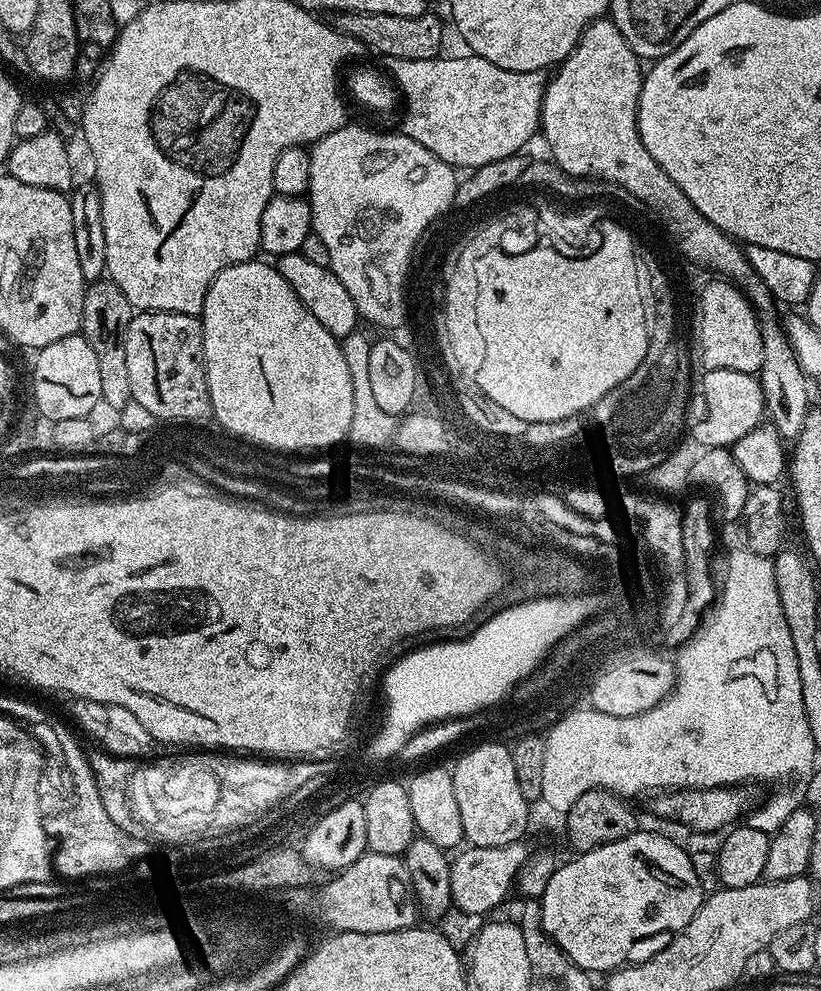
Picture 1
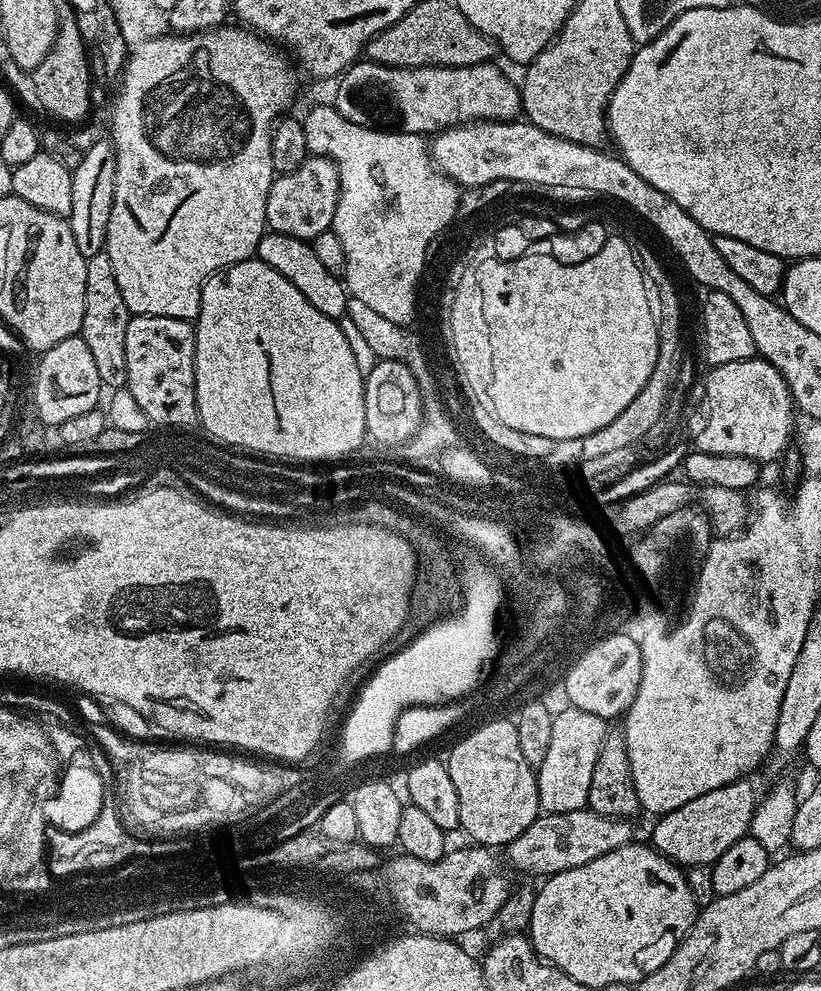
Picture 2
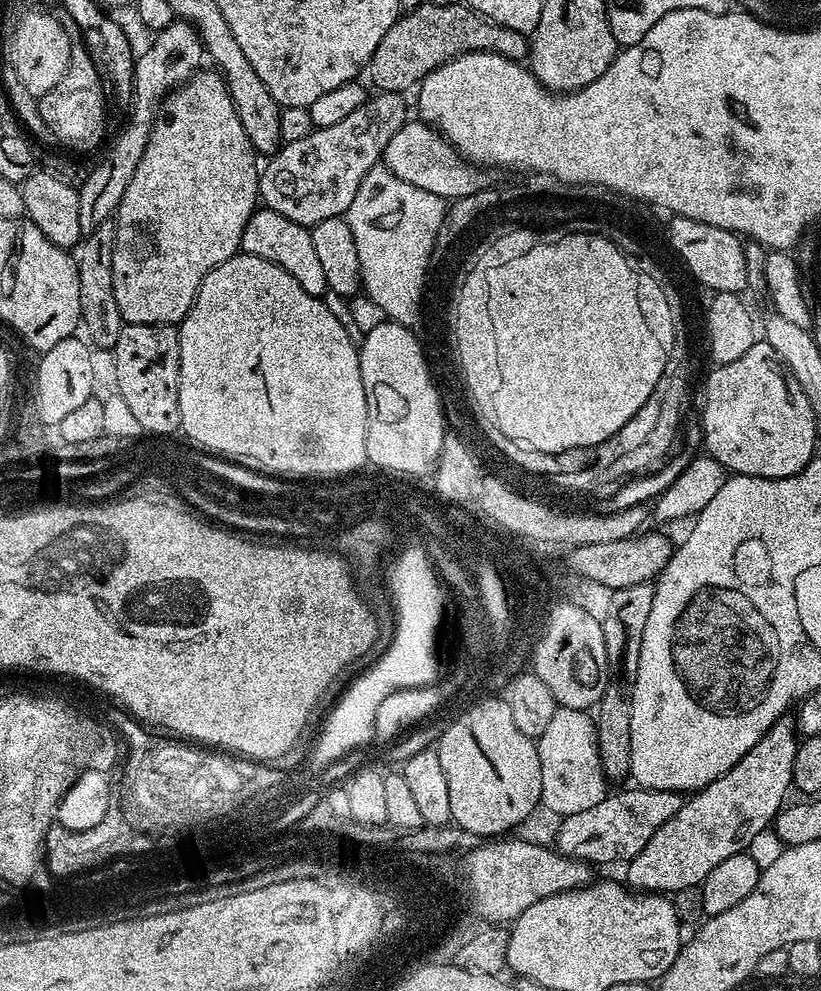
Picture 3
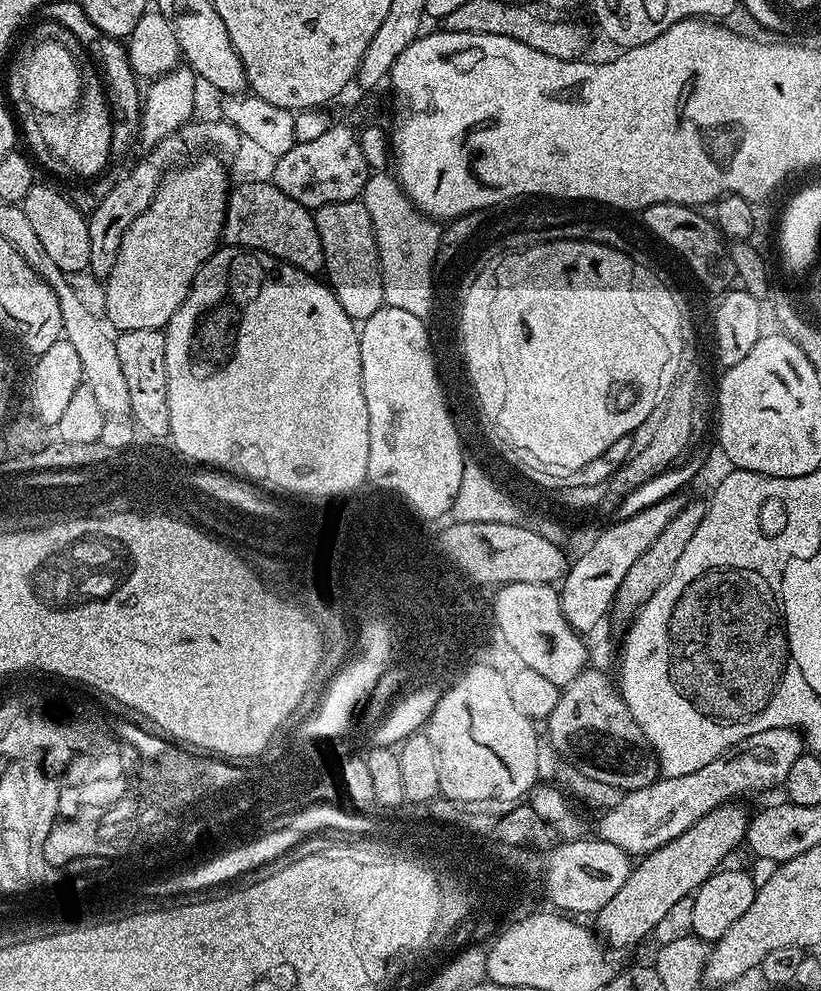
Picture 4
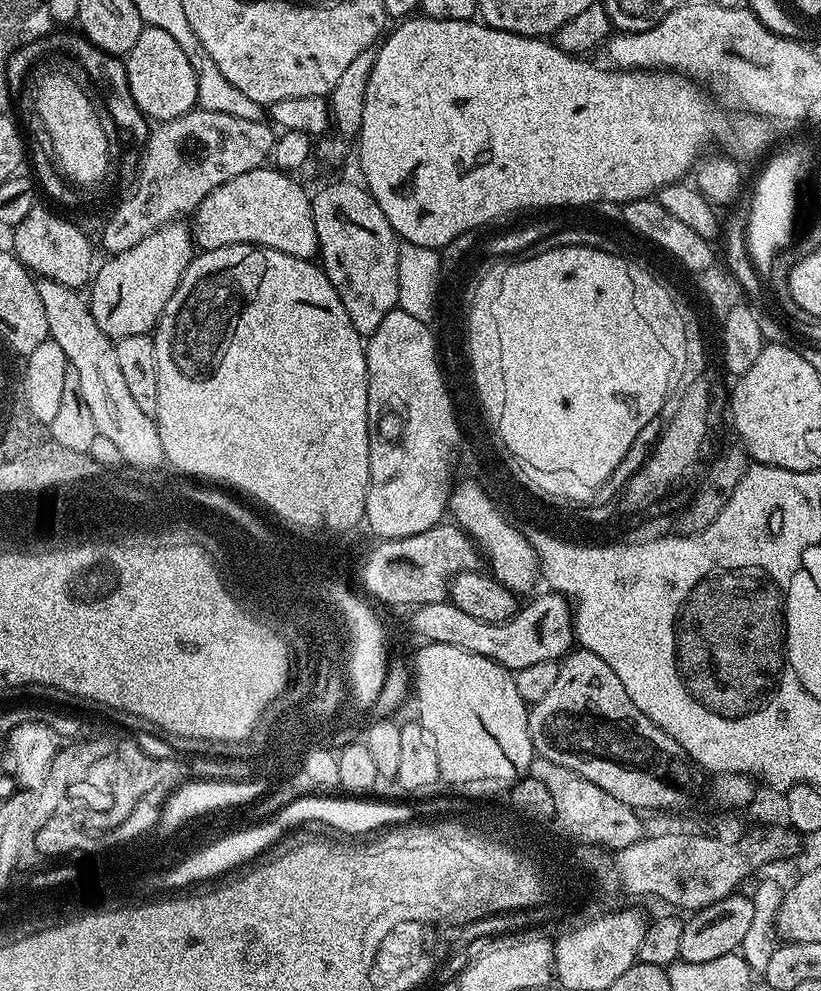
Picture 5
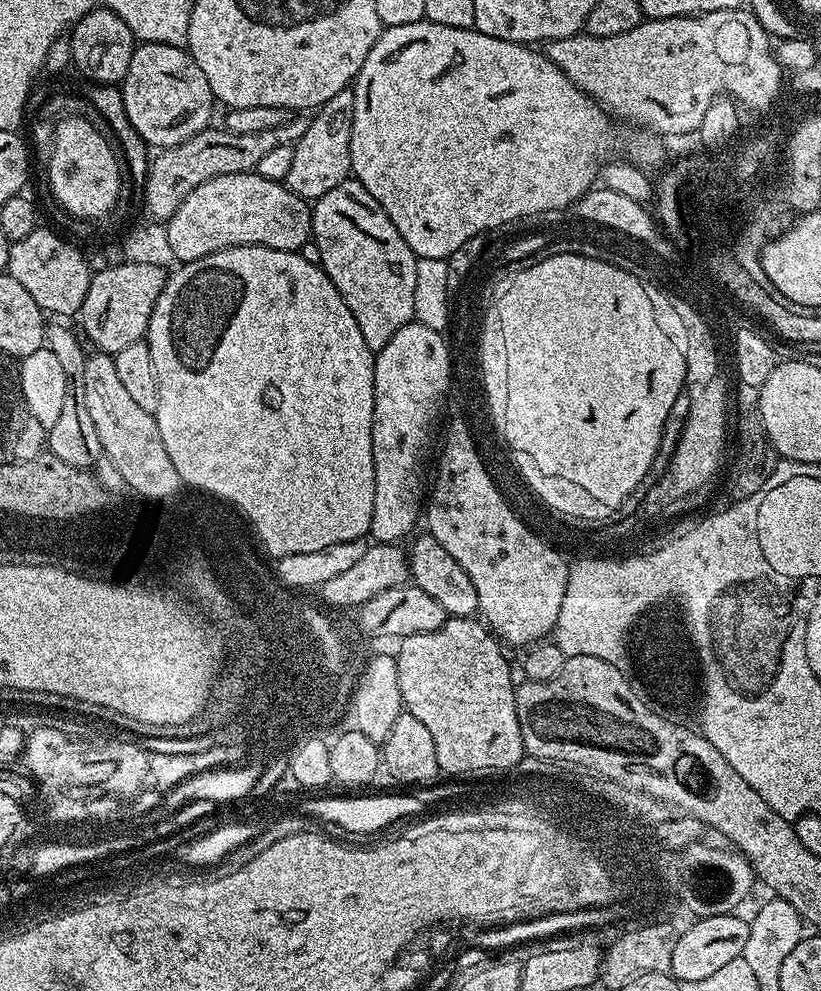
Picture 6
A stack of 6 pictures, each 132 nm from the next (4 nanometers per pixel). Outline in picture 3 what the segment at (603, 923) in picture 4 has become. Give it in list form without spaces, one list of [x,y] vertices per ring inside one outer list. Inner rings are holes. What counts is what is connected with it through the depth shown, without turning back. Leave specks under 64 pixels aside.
[[[785,714],[779,720],[775,720],[770,730],[766,730],[766,734],[762,734],[762,738],[754,742],[754,746],[750,746],[746,754],[742,754],[742,758],[733,768],[726,770],[726,774],[714,778],[699,792],[691,793],[678,810],[678,814],[674,814],[670,822],[658,826],[654,838],[650,838],[646,846],[642,846],[642,850],[633,860],[627,861],[626,880],[633,889],[657,894],[674,894],[678,890],[686,890],[686,886],[703,885],[704,879],[708,877],[710,870],[714,870],[714,866],[719,866],[724,859],[747,850],[754,838],[769,831],[770,825],[789,799],[788,792],[793,791],[792,775],[798,743],[798,724],[790,717],[791,715]]]

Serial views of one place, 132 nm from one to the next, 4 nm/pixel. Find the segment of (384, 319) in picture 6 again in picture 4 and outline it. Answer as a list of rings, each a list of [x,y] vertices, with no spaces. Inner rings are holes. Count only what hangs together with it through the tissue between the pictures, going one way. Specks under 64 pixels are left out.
[[[355,199],[350,202],[332,202],[330,206],[315,209],[314,215],[318,238],[322,238],[323,275],[328,287],[338,302],[342,302],[342,310],[346,310],[352,320],[368,320],[370,314],[385,307],[382,270],[374,226],[370,222],[370,210],[366,210],[359,199]]]

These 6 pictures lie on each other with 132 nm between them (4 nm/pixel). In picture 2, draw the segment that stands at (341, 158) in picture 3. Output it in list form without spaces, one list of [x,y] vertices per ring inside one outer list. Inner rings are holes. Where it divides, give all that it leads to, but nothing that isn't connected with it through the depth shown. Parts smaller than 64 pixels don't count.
[[[309,155],[293,172],[279,173],[266,194],[266,228],[267,231],[286,234],[290,238],[311,241],[318,234],[329,231],[334,222],[334,210],[340,205],[340,169],[333,160],[324,156]]]

